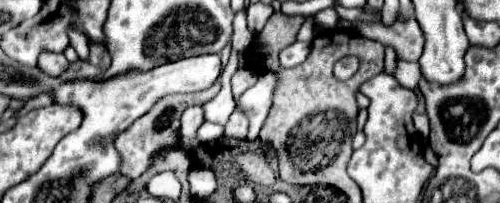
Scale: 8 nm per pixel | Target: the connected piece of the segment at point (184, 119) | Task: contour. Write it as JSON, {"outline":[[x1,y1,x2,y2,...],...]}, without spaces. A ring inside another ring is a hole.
{"outline":[[197,105,185,107,185,111,181,115,181,135,183,137,193,137,201,123,203,123,203,109,197,107]]}

